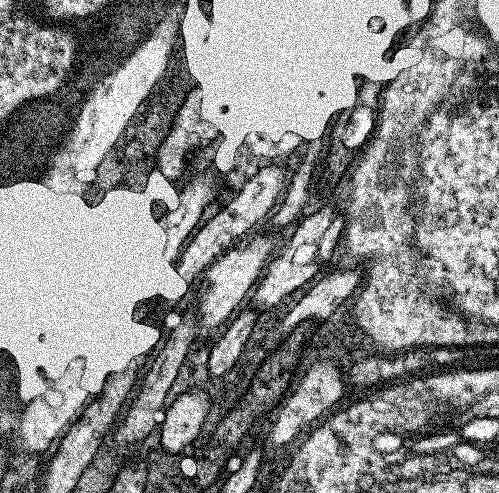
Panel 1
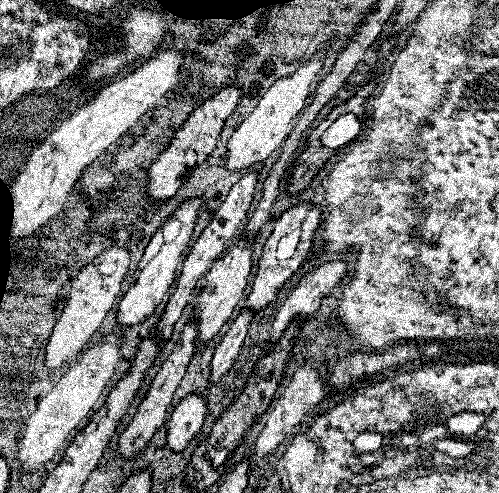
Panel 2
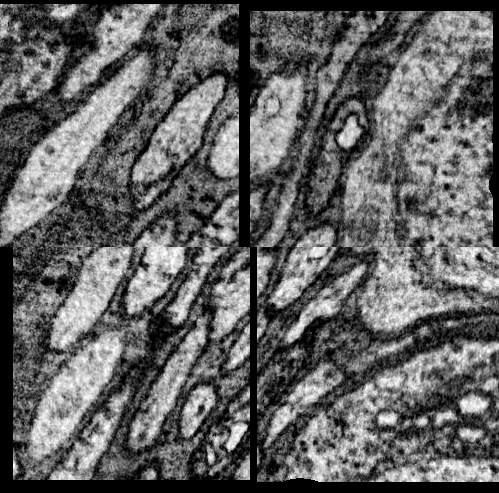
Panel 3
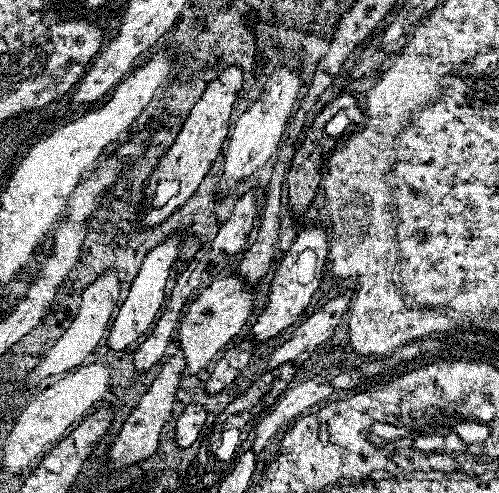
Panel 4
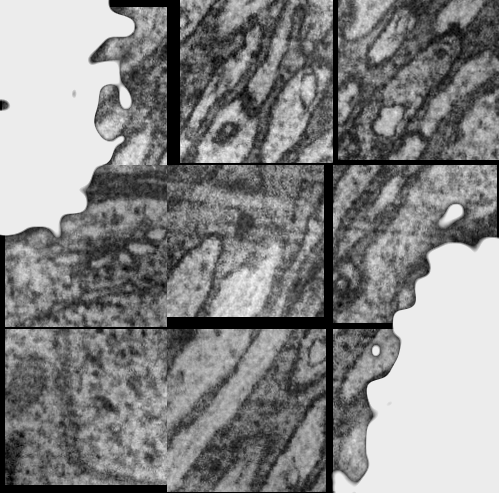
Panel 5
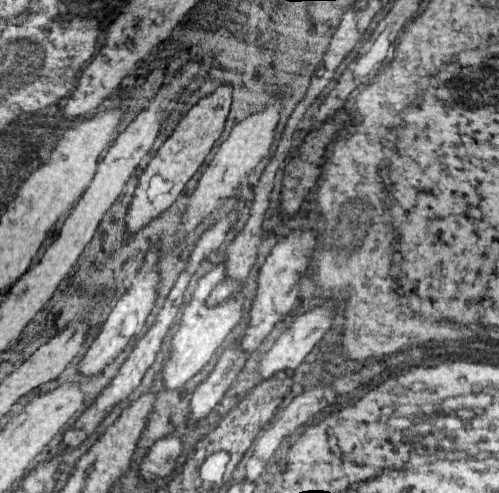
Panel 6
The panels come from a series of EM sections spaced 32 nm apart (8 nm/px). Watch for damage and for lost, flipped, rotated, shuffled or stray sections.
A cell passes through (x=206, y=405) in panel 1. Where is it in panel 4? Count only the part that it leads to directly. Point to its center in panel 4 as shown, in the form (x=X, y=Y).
(x=194, y=416)

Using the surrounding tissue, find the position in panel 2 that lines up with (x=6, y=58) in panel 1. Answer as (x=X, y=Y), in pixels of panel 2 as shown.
(x=14, y=49)

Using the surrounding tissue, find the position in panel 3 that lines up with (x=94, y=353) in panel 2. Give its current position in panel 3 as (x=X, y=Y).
(x=105, y=330)

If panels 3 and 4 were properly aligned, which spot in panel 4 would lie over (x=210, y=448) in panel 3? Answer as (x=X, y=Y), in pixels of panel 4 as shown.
(x=209, y=453)

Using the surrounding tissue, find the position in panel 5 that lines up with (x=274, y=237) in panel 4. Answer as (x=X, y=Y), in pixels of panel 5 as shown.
(x=284, y=58)

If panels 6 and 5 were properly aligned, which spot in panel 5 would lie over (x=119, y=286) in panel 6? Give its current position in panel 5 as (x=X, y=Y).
(x=278, y=445)

